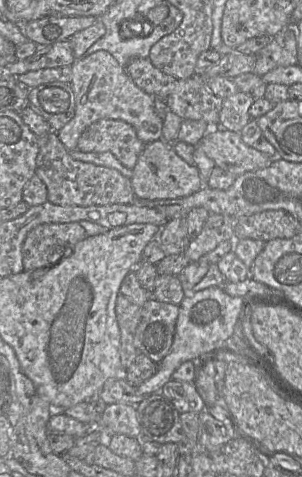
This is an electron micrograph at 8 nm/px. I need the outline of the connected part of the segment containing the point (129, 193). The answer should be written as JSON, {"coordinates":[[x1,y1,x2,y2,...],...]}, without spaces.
{"coordinates":[[55,131,38,137,36,172,45,183,48,201,61,206,132,204,136,198,131,179,118,170,74,159]]}

